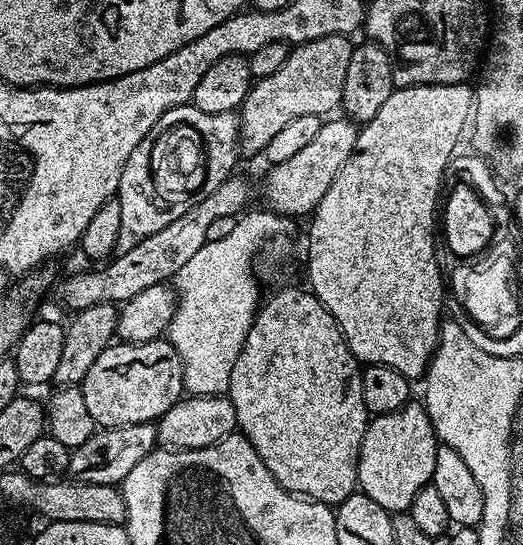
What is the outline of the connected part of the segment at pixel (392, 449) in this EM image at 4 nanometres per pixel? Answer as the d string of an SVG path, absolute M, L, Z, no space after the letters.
M410 403L397 411L376 414L365 426L357 460L357 489L375 499L390 515L406 512L411 499L433 480L438 444L424 404Z

